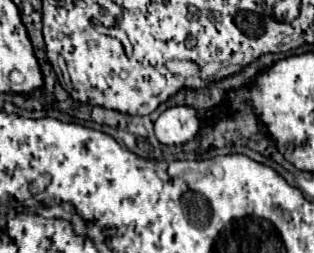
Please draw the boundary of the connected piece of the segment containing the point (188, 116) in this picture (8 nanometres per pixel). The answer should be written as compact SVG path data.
M176 105L166 109L154 123L154 131L164 145L184 145L200 133L204 121L196 115L198 111L188 105Z

